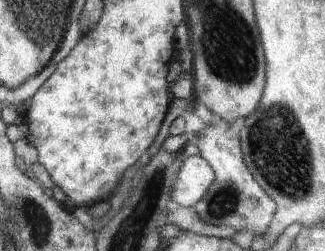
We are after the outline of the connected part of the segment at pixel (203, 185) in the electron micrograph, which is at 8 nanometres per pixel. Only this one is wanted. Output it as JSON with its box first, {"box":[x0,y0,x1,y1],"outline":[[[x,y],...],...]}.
{"box":[170,155,215,207],"outline":[[[201,155],[190,156],[176,174],[170,190],[171,206],[196,207],[215,183],[215,170]]]}

